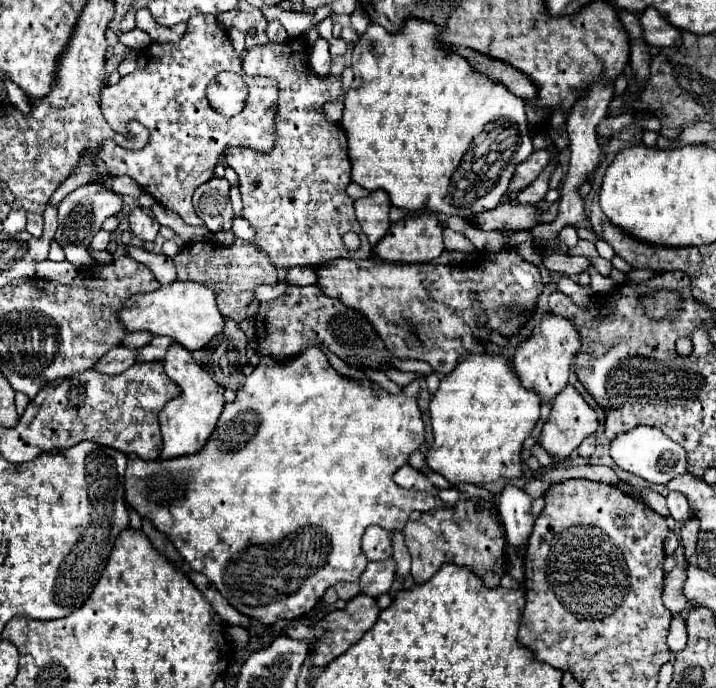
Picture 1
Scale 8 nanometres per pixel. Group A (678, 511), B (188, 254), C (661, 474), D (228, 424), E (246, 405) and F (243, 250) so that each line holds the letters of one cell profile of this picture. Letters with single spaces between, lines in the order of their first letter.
A
B F
C
D E

